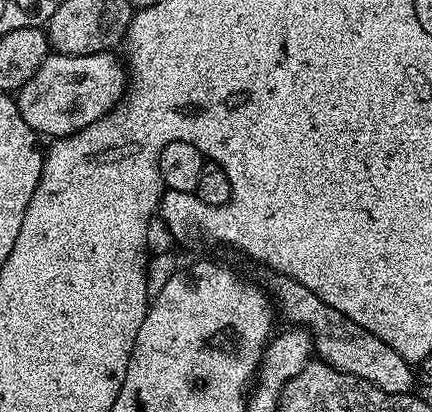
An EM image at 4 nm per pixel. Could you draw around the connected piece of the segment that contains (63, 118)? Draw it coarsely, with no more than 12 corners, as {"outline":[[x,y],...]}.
{"outline":[[106,51],[48,55],[17,92],[25,125],[64,139],[124,102]]}

